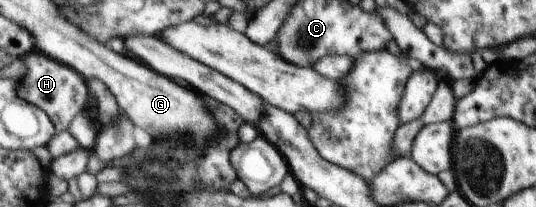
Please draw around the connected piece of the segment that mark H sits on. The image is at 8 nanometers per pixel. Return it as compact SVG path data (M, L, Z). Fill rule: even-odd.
M38 49L26 54L23 60L28 72L23 79L18 79L19 96L46 110L59 132L69 131L90 100L91 90L88 80L79 71L51 58L50 55L46 55Z

